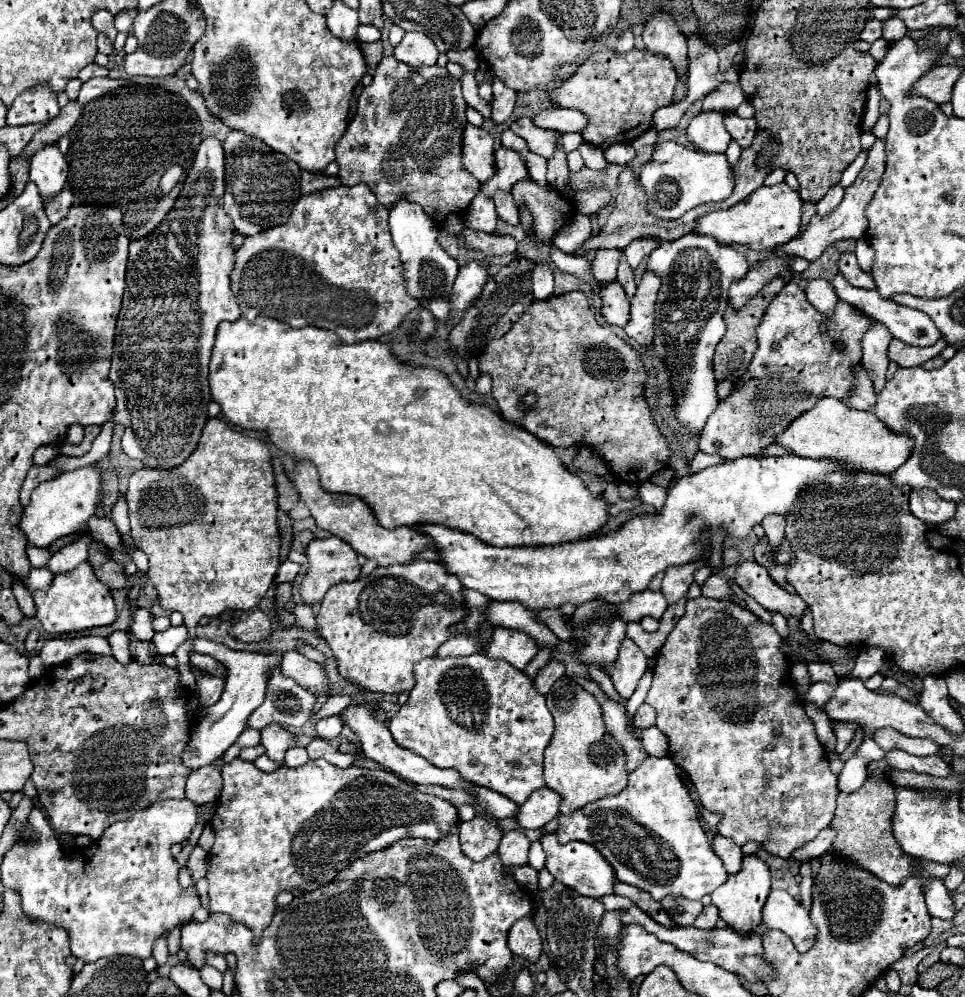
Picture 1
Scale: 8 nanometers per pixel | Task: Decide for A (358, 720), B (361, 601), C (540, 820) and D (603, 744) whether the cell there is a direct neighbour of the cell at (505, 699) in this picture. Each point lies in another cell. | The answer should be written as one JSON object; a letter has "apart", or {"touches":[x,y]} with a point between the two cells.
{"A":{"touches":[426,758]},"B":{"touches":[414,672]},"C":{"touches":[530,794]},"D":{"touches":[549,741]}}

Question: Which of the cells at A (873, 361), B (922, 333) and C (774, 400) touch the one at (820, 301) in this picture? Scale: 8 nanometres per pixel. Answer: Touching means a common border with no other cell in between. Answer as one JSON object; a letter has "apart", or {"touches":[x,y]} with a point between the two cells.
{"A":"apart","B":{"touches":[834,291]},"C":{"touches":[817,309]}}

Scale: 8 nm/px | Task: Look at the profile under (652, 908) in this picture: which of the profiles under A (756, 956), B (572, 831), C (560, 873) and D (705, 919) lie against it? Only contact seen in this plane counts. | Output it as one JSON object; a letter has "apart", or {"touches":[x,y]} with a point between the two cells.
{"A":{"touches":[653,919]},"B":{"touches":[640,889]},"C":{"touches":[614,886]},"D":"apart"}

